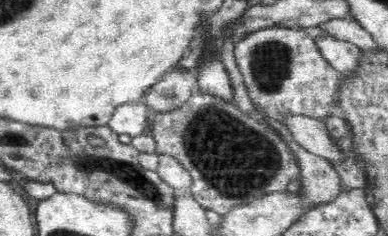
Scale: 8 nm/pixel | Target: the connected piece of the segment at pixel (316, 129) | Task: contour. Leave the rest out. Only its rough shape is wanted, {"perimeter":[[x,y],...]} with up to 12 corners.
{"perimeter":[[293,115],[282,122],[307,151],[342,158],[322,120]]}

